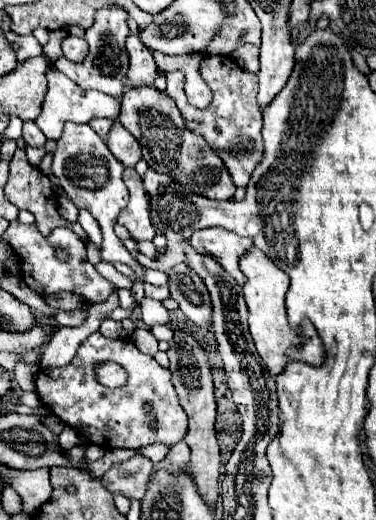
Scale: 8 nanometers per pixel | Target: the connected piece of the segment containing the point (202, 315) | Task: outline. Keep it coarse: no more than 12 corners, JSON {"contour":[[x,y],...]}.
{"contour":[[186,264],[168,272],[184,316],[210,328],[212,304],[202,278]]}

